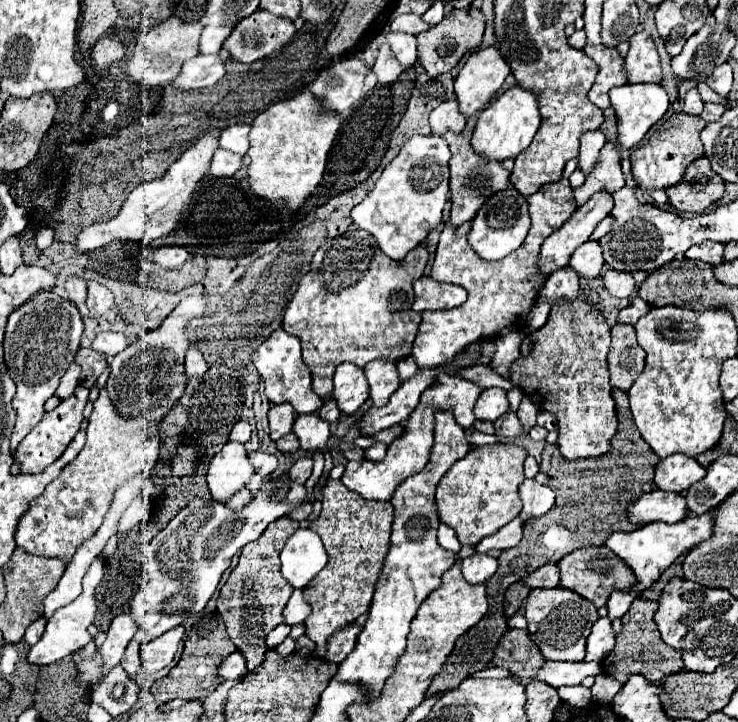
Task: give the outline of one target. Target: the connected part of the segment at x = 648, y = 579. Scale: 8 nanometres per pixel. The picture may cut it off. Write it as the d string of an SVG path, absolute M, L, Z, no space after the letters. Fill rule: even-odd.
M709 510L701 516L687 516L685 520L681 522L675 522L675 524L667 524L667 522L649 522L633 532L613 532L605 546L611 548L635 574L637 582L629 588L629 590L615 590L611 596L609 596L609 602L607 602L607 608L609 608L609 618L615 620L615 618L621 618L631 602L643 592L647 590L649 586L653 586L659 576L663 574L663 570L667 570L687 548L693 548L695 544L699 544L701 540L707 540L711 536L711 526L713 526L713 512L715 510Z

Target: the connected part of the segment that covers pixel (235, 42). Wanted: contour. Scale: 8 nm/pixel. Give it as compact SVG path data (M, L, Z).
M257 10L253 16L247 16L237 24L223 48L239 62L257 62L287 46L295 32L297 28L291 20L281 20L265 10Z

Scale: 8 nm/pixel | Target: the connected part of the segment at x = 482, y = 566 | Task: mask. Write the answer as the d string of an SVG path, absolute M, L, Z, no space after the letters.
M473 554L471 558L465 558L461 562L461 570L463 576L469 584L483 584L487 582L495 570L497 570L497 558L489 556L489 554Z

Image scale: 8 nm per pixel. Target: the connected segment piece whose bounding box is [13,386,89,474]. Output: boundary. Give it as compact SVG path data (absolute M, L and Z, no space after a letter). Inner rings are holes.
M77 386L73 396L63 400L55 410L45 412L41 422L23 438L23 442L17 446L17 452L13 454L15 462L19 464L21 474L39 474L43 472L49 464L53 464L67 448L67 444L73 440L73 436L79 432L81 422L83 422L83 408L87 404L89 388Z

